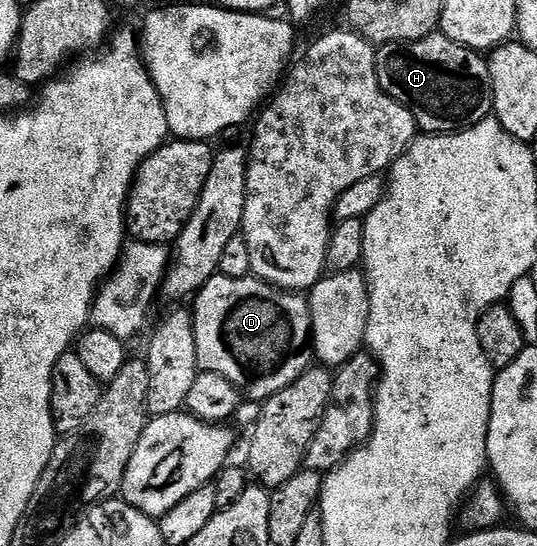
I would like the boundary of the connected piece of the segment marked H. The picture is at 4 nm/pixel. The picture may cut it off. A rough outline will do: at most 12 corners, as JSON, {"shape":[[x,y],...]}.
{"shape":[[437,31],[379,46],[382,91],[425,134],[493,112],[487,60]]}

